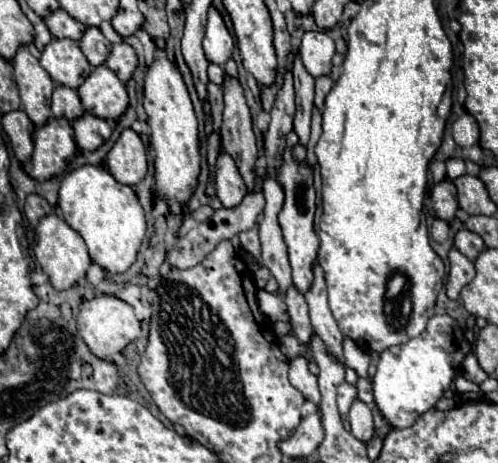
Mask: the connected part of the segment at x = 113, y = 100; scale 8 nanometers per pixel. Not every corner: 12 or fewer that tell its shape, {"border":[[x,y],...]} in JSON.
{"border":[[106,64],[76,90],[86,112],[114,120],[128,94]]}

